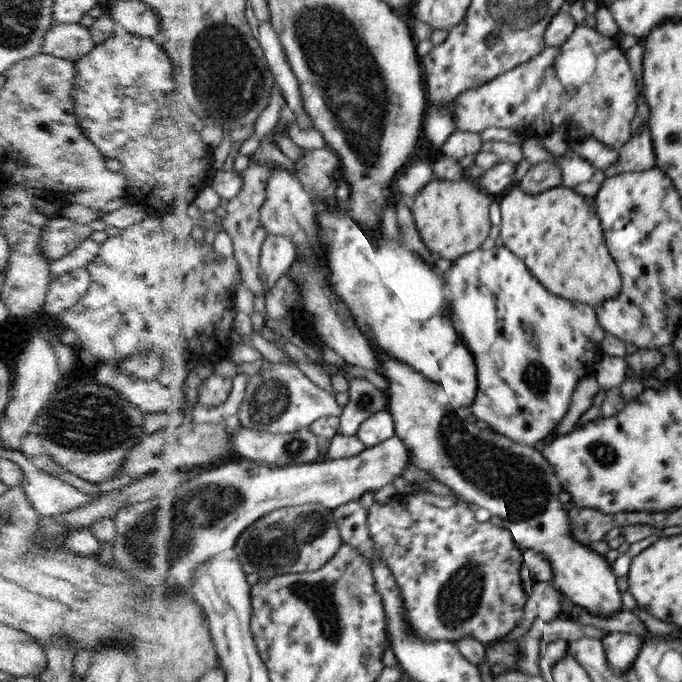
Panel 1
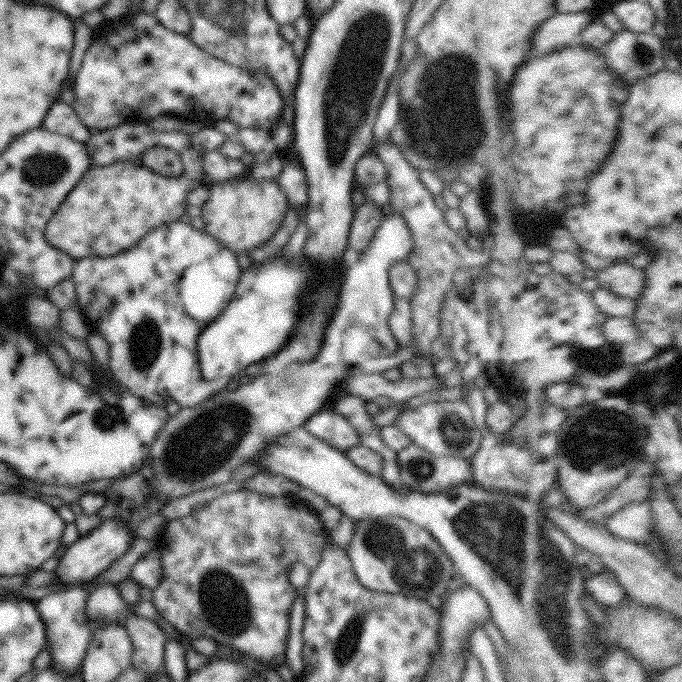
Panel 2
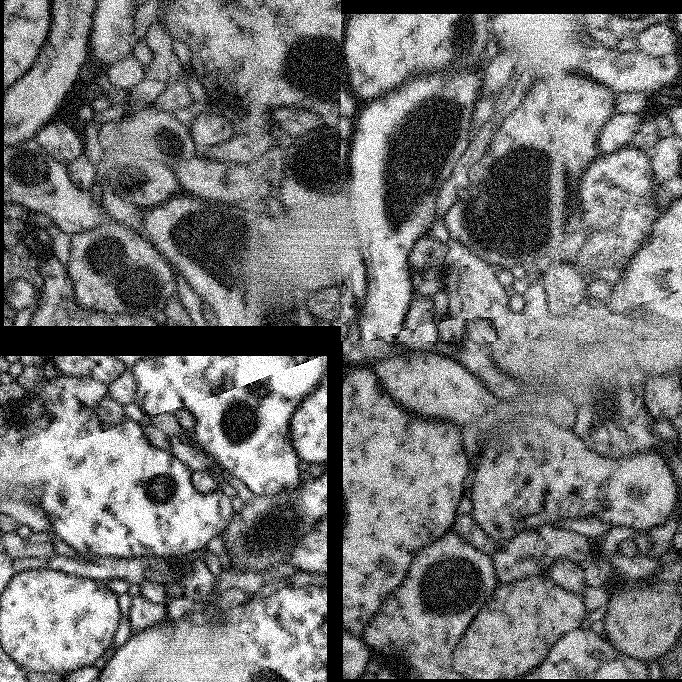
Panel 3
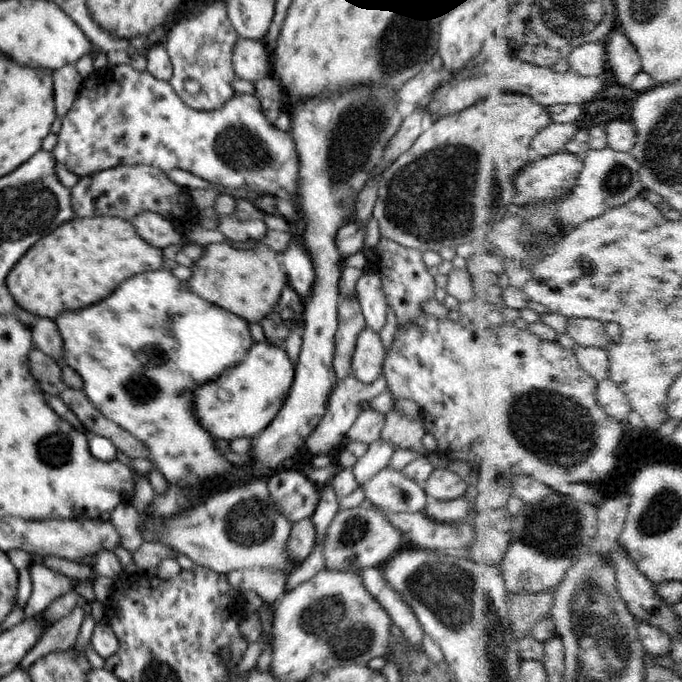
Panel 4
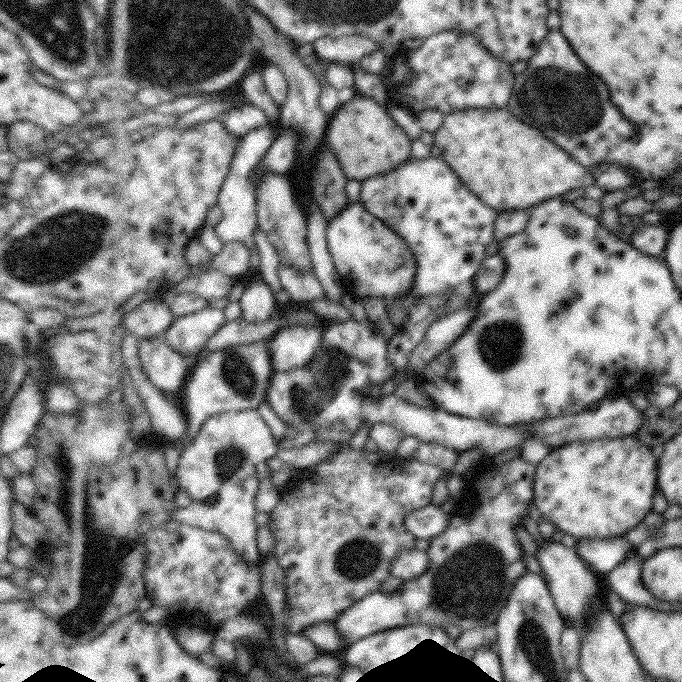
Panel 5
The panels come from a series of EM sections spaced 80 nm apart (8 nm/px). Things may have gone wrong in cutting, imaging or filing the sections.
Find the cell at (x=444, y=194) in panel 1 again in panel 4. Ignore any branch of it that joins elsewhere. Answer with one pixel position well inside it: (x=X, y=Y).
(x=243, y=281)

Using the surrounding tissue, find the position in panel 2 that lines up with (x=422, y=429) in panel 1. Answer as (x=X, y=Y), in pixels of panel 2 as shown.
(x=270, y=420)

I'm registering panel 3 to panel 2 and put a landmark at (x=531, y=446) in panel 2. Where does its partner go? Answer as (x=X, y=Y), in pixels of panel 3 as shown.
(x=253, y=160)

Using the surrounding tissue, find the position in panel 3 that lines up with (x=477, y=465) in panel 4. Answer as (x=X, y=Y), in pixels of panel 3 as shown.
(x=244, y=108)

